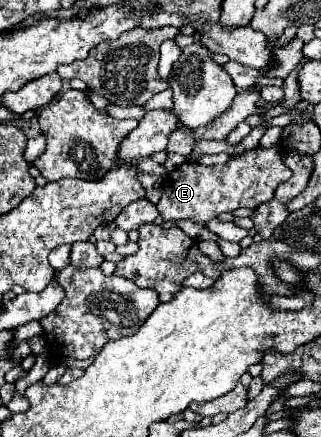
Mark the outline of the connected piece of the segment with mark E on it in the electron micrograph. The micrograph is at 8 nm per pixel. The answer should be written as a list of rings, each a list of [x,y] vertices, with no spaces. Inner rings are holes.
[[[255,148],[245,152],[245,156],[231,158],[223,166],[203,166],[195,162],[185,162],[163,180],[163,196],[157,210],[163,222],[169,220],[191,220],[205,224],[221,212],[231,212],[235,208],[257,208],[259,204],[273,198],[275,188],[287,182],[291,170],[283,164],[281,148]]]

